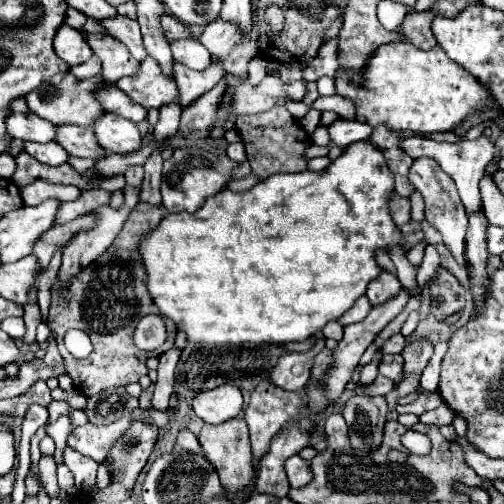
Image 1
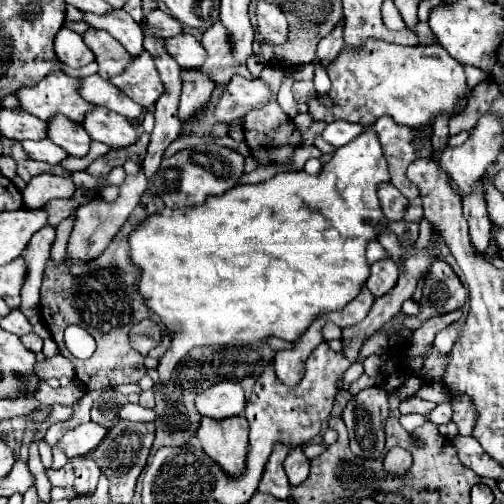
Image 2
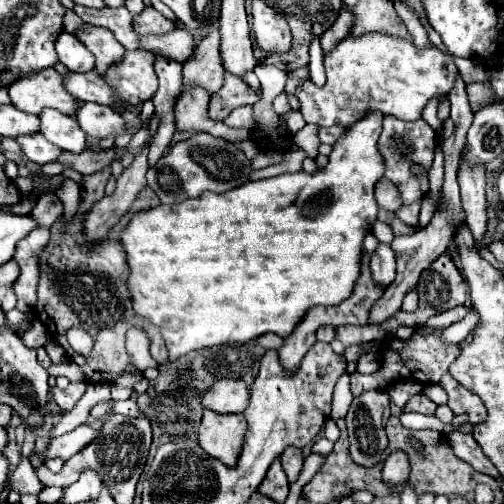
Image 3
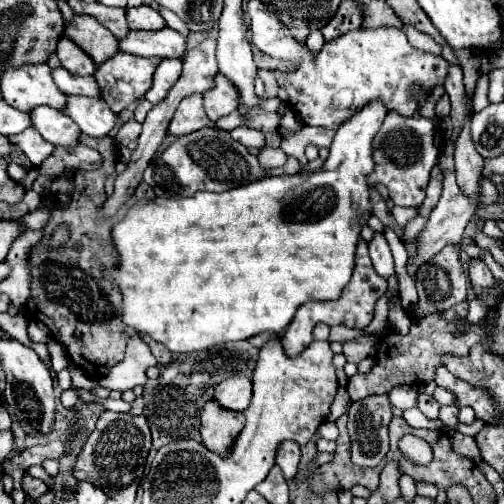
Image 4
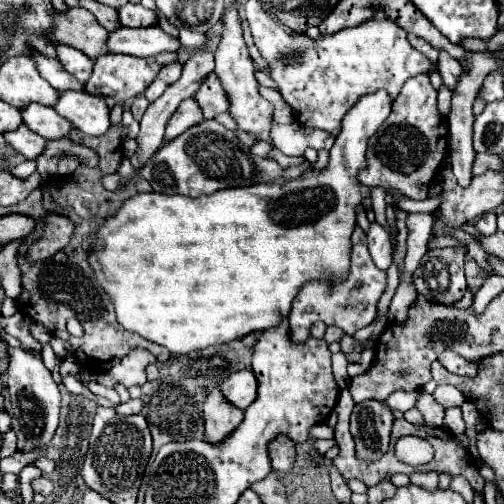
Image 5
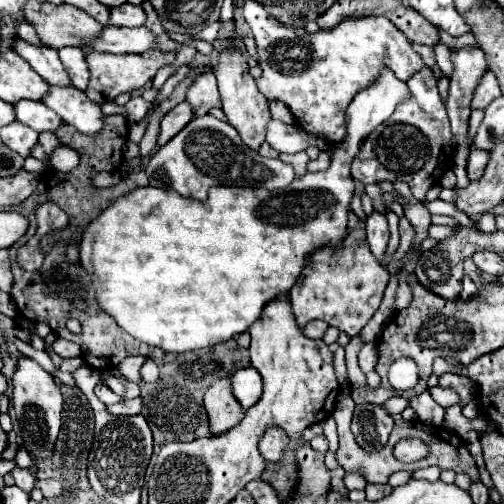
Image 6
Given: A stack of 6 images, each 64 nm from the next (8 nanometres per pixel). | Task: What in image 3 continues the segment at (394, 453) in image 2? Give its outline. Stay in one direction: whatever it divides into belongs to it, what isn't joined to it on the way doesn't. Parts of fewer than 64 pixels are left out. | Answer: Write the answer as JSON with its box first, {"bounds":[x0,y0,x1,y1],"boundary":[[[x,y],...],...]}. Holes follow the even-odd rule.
{"bounds":[382,452,408,490],"boundary":[[[392,452],[382,468],[384,484],[394,490],[408,480],[408,456],[404,452]]]}

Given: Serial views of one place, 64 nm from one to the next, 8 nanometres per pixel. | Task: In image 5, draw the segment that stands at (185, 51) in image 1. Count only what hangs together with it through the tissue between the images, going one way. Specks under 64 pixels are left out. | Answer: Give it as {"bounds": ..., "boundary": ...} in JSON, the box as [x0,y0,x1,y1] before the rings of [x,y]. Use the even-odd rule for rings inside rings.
{"bounds":[108,26,180,56],"boundary":[[[160,26],[152,28],[118,28],[108,36],[108,52],[152,56],[164,50],[178,50],[180,42],[168,36]]]}

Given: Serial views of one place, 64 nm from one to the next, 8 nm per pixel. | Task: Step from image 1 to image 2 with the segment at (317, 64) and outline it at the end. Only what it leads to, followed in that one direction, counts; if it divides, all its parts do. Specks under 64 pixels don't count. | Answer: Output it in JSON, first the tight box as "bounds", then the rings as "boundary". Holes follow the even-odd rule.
{"bounds":[318,24,344,66],"boundary":[[[338,24],[326,38],[320,40],[318,58],[324,66],[330,64],[330,60],[334,60],[338,56],[338,52],[342,50],[342,38],[344,38],[344,28],[342,28],[342,24]]]}

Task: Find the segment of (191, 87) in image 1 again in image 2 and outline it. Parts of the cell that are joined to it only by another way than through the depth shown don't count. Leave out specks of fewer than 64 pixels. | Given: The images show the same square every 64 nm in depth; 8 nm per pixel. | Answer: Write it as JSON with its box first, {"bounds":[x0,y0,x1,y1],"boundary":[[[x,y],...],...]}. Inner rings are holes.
{"bounds":[178,70,214,124],"boundary":[[[182,70],[182,96],[178,106],[178,116],[182,124],[188,124],[188,120],[192,120],[192,116],[196,116],[196,112],[200,112],[200,108],[208,104],[212,90],[214,84],[208,76]]]}

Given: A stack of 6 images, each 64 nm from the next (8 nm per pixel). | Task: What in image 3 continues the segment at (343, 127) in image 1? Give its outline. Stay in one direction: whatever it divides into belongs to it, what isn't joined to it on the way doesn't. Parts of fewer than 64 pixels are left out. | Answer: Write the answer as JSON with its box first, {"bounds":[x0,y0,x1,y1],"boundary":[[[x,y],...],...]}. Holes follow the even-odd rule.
{"bounds":[318,126,346,144],"boundary":[[[332,126],[332,128],[320,128],[318,130],[318,138],[322,144],[334,144],[336,138],[344,132],[346,128],[338,128],[338,126]]]}

